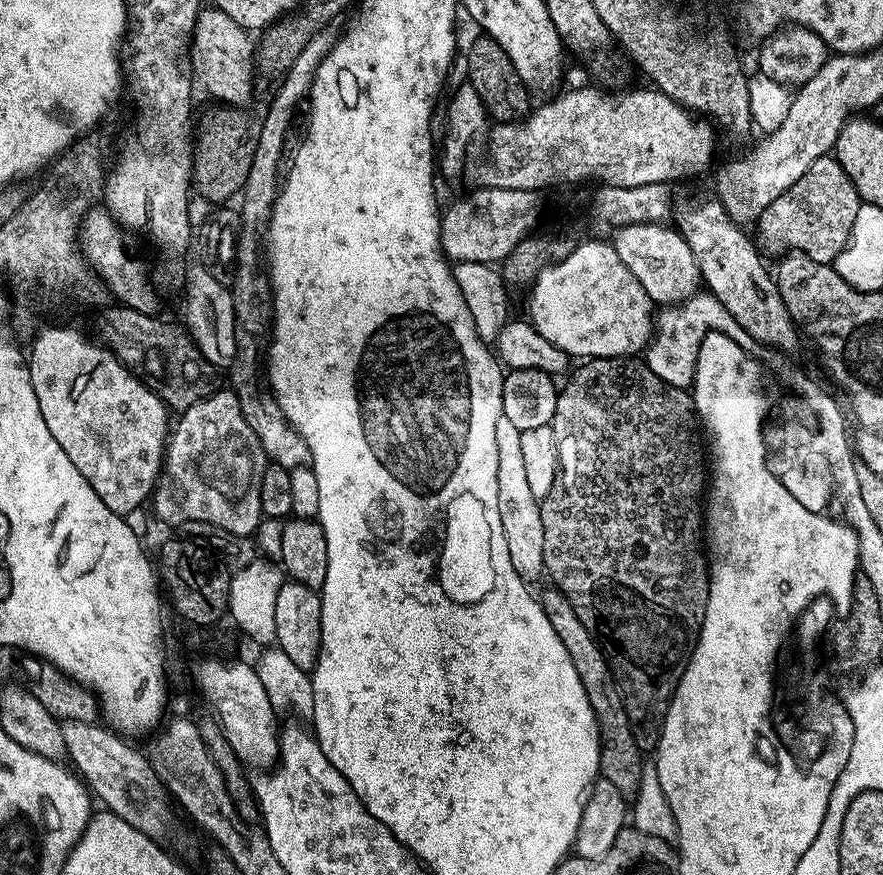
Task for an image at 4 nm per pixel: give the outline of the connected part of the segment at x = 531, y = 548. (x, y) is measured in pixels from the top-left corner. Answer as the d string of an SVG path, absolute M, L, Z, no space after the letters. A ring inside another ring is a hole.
M504 415L498 418L498 430L494 430L494 439L498 441L498 518L502 518L502 534L506 534L506 547L510 549L510 562L514 562L514 570L518 570L523 580L532 582L536 575L544 572L542 514L540 513L540 501L534 498L526 479L520 433Z

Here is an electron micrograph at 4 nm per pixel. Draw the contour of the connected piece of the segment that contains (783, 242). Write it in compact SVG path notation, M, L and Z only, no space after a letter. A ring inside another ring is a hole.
M829 154L818 158L790 190L778 194L770 206L760 216L760 238L758 244L765 253L783 257L785 254L802 252L805 256L814 258L819 264L832 264L840 251L848 244L852 236L854 218L858 218L861 206L860 195L836 160L835 155Z

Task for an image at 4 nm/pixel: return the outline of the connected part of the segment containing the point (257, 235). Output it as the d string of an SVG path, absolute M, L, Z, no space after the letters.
M326 27L318 34L314 34L314 38L310 38L310 42L306 42L306 46L302 49L302 54L298 54L298 58L294 58L292 65L288 67L287 72L284 73L282 79L277 83L281 84L277 86L276 93L273 94L272 101L268 104L268 113L262 116L260 120L260 133L256 139L254 162L250 162L250 174L246 174L246 182L238 196L238 201L240 200L240 204L238 203L240 223L236 233L236 263L230 280L230 291L234 302L234 346L236 347L234 362L230 369L230 375L232 375L230 390L238 398L238 406L242 410L242 418L246 418L250 430L254 430L254 434L258 434L258 438L262 442L262 450L268 456L269 461L287 469L302 466L303 464L311 465L312 455L310 454L310 446L306 446L302 434L298 434L296 427L288 421L286 414L278 406L276 395L268 387L266 372L262 367L262 357L265 355L266 345L269 343L272 334L272 278L268 275L266 241L270 218L274 210L274 202L282 187L280 159L283 158L284 147L288 144L288 131L292 128L292 115L295 114L296 107L303 100L305 103L318 66L324 61L324 55L327 54L338 39L337 33L334 34L332 31L331 27Z

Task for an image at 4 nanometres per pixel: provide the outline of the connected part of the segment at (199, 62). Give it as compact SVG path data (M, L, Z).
M215 6L205 7L196 18L196 27L192 30L190 56L192 52L191 75L209 92L210 95L224 106L244 106L252 96L252 76L254 77L254 40L251 40L249 29L238 26L230 14Z

